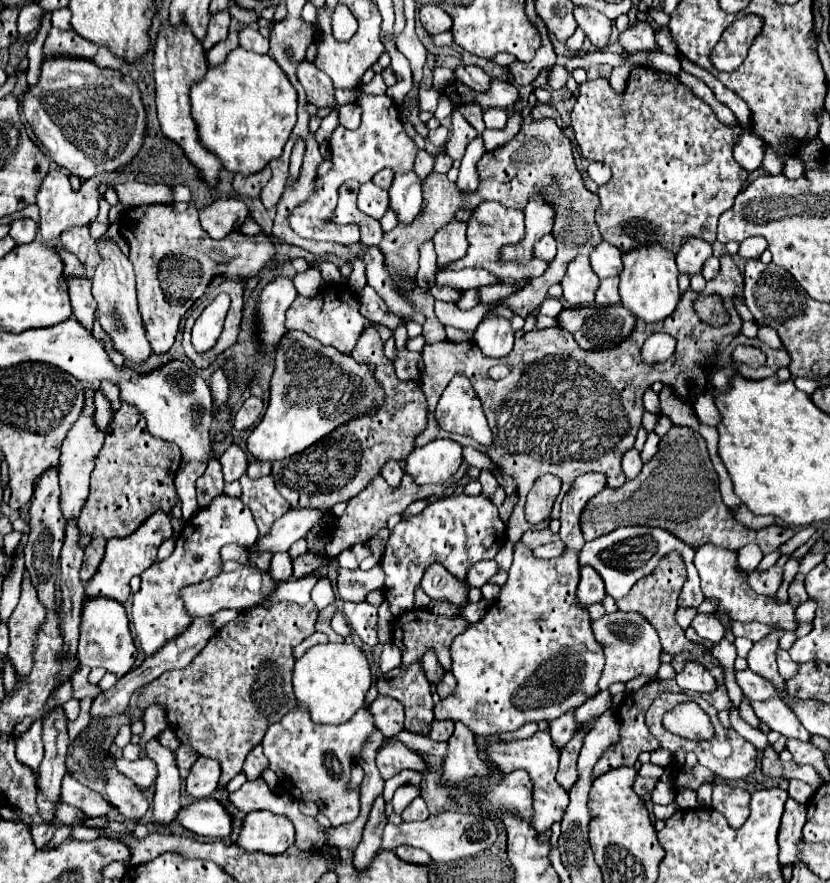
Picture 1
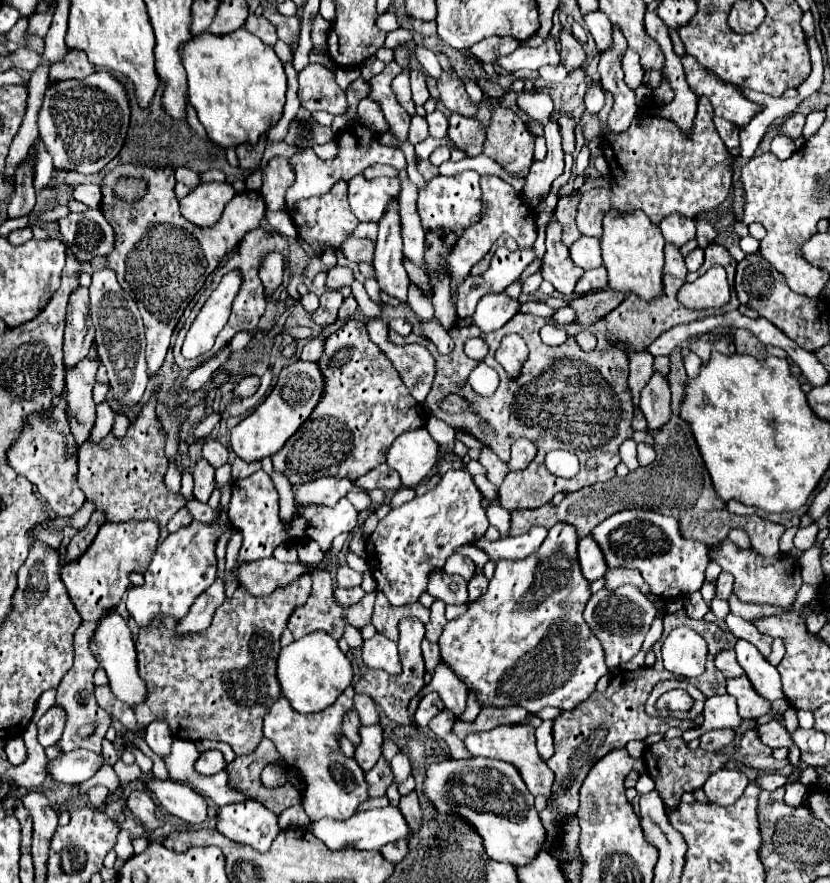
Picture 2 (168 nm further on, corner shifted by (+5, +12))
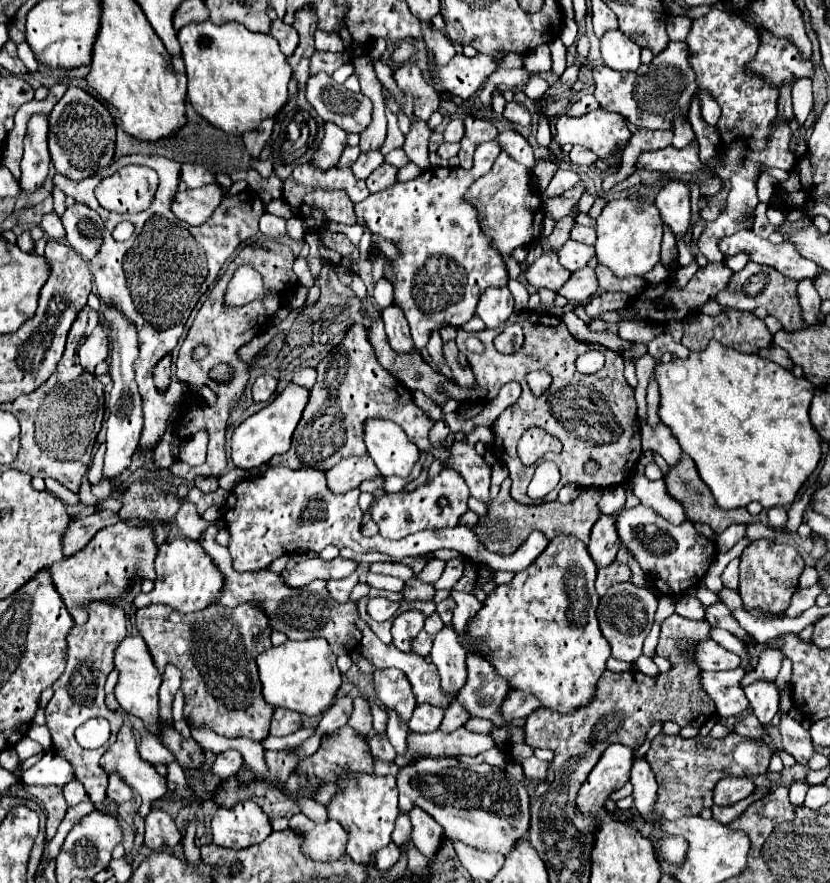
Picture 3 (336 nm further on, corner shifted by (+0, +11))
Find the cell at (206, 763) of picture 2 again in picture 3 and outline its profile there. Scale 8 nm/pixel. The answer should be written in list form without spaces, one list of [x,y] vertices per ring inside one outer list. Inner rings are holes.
[[[225,751],[219,753],[215,763],[211,765],[211,775],[217,779],[229,779],[243,767],[243,759],[237,751]]]

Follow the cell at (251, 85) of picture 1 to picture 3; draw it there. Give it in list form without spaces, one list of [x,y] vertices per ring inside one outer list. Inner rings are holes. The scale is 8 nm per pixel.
[[[211,21],[185,25],[177,33],[187,67],[187,95],[193,109],[229,135],[255,131],[261,121],[273,119],[287,103],[291,67],[271,35],[251,33],[245,25],[211,25]]]

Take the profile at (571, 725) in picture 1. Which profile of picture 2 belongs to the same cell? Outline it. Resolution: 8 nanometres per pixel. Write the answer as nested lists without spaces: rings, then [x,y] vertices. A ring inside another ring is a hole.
[[[544,720],[542,726],[536,728],[536,748],[538,754],[542,756],[544,762],[550,760],[554,754],[554,744],[552,744],[552,720]]]

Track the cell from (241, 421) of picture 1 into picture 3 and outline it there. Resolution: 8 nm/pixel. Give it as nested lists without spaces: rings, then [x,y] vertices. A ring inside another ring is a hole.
[[[259,375],[253,383],[253,401],[269,401],[277,387],[277,379],[271,375]]]

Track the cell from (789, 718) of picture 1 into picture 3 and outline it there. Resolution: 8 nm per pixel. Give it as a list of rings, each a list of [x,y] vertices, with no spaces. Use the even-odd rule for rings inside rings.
[[[733,669],[733,671],[703,671],[701,683],[703,689],[709,693],[709,697],[717,705],[717,715],[721,717],[737,717],[751,709],[745,689],[741,685],[745,677],[745,669]]]

